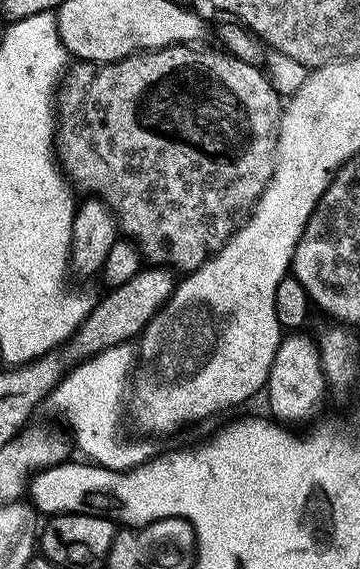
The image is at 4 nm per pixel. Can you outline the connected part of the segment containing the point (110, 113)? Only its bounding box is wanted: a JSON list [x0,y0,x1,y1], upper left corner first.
[54,45,283,273]

